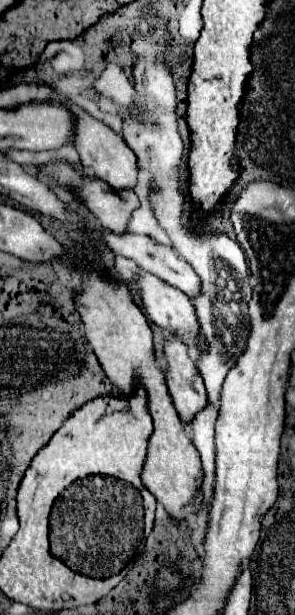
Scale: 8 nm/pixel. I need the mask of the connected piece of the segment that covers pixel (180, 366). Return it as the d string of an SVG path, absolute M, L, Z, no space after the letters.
M173 337L165 341L165 357L167 357L167 387L173 397L173 403L179 411L179 417L185 425L191 423L193 415L207 405L207 391L203 381L199 379L195 363L189 359L187 345Z

